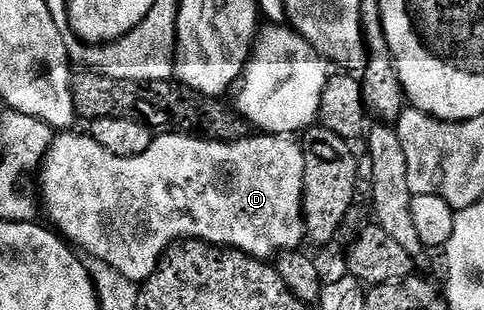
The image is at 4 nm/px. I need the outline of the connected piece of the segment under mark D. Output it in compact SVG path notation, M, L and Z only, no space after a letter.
M59 132L55 134L51 139L51 146L48 147L47 154L43 157L43 164L37 171L40 198L38 201L41 203L42 213L43 210L47 213L48 220L46 219L46 221L72 247L80 246L88 254L88 259L104 262L109 268L121 272L121 276L129 276L129 280L133 280L136 284L146 282L159 266L160 258L172 246L184 240L206 242L208 246L239 250L243 254L248 254L250 258L260 260L270 259L284 250L298 250L304 245L303 180L305 178L305 160L302 159L300 143L290 137L263 134L255 136L259 138L243 138L240 142L226 142L226 140L210 142L201 136L160 133L158 136L152 137L149 148L145 152L132 158L122 158L105 152L105 148L101 148L101 144L97 144L97 140L93 140L86 133L75 133Z

